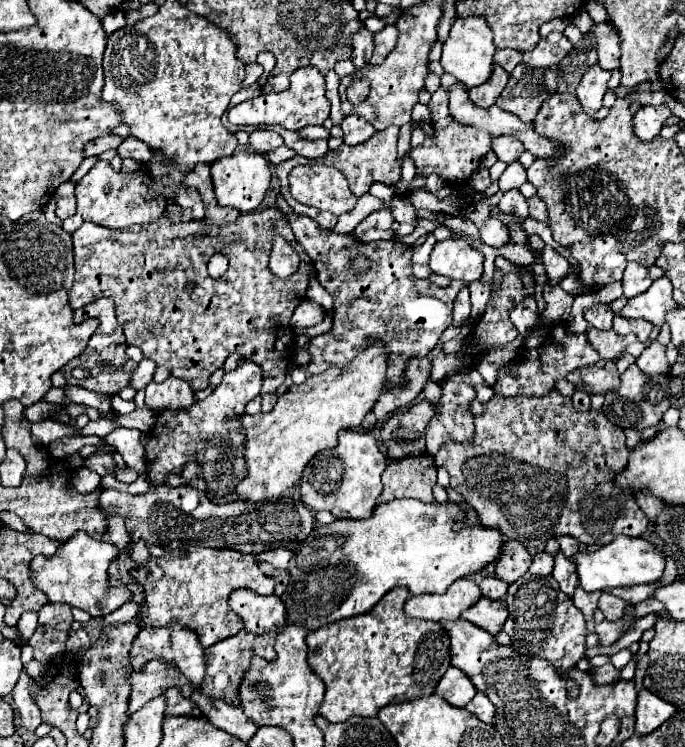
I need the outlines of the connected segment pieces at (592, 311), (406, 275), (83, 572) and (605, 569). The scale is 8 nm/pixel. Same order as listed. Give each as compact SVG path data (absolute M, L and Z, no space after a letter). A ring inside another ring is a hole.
M595 304L595 306L591 306L589 310L585 310L583 312L583 316L585 316L585 320L591 324L591 326L595 326L597 330L611 330L611 326L613 326L613 310L611 310L611 306L609 304Z
M291 214L289 220L297 242L315 262L321 286L335 300L333 330L329 334L311 338L309 352L313 360L305 370L309 374L319 374L331 366L345 368L369 344L381 340L387 348L387 378L383 392L391 388L403 388L407 384L407 362L417 356L427 356L435 348L443 330L451 326L453 300L457 292L469 284L453 280L447 288L441 288L431 280L415 278L411 268L413 246L403 242L379 240L365 244L351 234L335 234L323 230L315 220L307 216ZM357 256L365 256L369 260L369 268L361 274L353 274L351 270L351 260Z
M77 532L71 540L63 542L51 558L37 556L31 562L31 582L47 594L49 602L77 606L93 618L103 618L131 598L127 586L109 586L107 568L117 554L119 550L113 544L105 540L95 540L85 532Z
M617 536L613 542L591 554L577 552L577 556L575 554L571 556L571 562L577 566L579 584L585 592L601 592L607 588L657 582L665 568L665 558L661 556L659 550L653 548L651 542L643 538L629 538L629 536Z

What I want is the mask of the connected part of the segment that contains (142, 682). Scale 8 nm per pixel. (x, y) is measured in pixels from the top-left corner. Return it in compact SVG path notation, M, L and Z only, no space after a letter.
M151 660L145 666L145 672L135 672L131 676L131 714L137 712L141 706L145 706L155 696L161 696L167 688L179 686L183 696L191 698L191 694L197 690L173 662L167 660Z

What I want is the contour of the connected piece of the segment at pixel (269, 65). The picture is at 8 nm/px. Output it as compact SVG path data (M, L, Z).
M261 52L259 58L257 58L257 62L259 62L259 64L263 66L263 70L265 70L263 76L261 76L261 80L259 80L259 86L265 86L271 70L275 68L275 56L271 56L271 52Z

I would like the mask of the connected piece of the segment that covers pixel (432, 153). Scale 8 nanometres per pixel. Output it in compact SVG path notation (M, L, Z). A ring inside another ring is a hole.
M439 88L431 102L429 110L435 124L435 138L427 138L423 146L411 150L411 158L417 166L417 174L437 174L447 182L467 182L469 176L479 168L485 154L491 150L491 134L487 130L471 128L453 120L449 112L449 90Z

